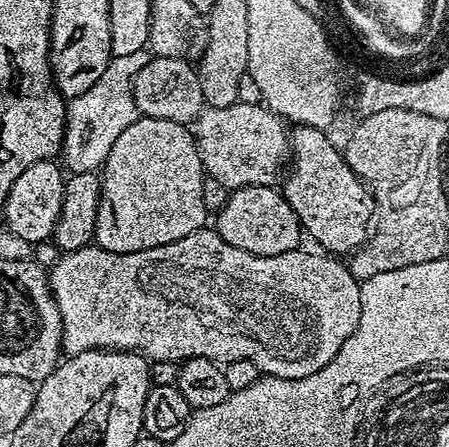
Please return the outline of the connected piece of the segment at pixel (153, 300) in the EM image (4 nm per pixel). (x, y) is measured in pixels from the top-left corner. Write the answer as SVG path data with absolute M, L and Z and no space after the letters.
M200 228L195 234L187 234L187 238L179 238L179 242L167 242L163 246L155 246L151 250L135 250L127 254L108 252L96 246L80 248L74 252L61 252L53 266L48 269L49 289L53 292L59 308L61 319L61 347L66 353L86 352L92 348L104 348L115 352L136 352L146 361L172 360L180 362L195 358L214 360L222 366L231 362L246 360L255 362L255 366L266 376L278 376L288 380L307 378L307 374L315 374L331 362L331 358L339 354L339 346L351 336L355 326L359 324L361 313L361 285L351 274L348 263L341 264L336 255L322 254L320 251L301 252L294 250L275 254L274 256L253 256L239 246L231 246L223 242L223 238L215 230Z

